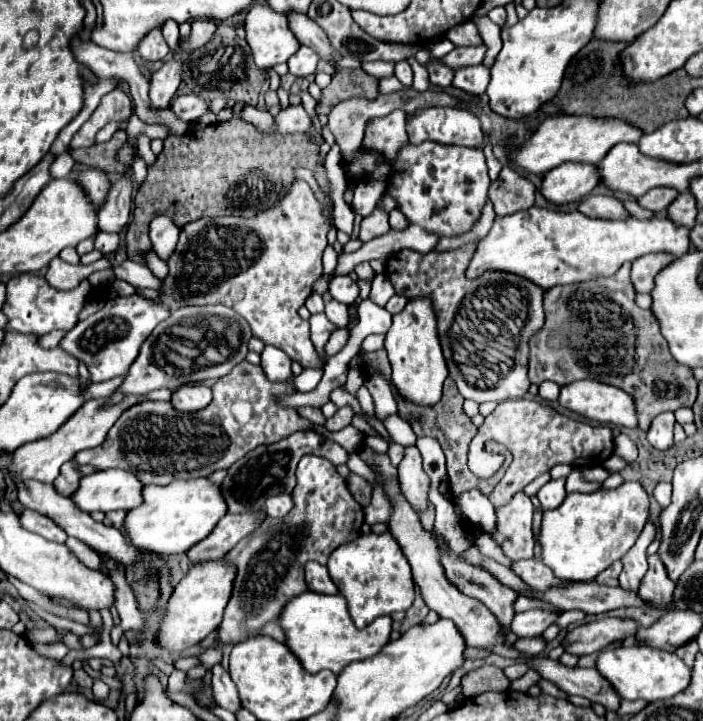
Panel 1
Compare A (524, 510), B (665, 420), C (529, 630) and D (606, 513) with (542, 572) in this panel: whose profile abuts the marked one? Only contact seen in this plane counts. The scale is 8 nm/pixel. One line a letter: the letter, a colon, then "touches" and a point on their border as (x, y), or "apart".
A: touches (523, 558)
B: apart
C: apart
D: touches (553, 571)

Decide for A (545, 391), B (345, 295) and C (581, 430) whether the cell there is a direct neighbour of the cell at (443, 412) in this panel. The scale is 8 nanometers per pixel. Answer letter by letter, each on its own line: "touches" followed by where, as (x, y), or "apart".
A: apart
B: apart
C: touches (496, 485)

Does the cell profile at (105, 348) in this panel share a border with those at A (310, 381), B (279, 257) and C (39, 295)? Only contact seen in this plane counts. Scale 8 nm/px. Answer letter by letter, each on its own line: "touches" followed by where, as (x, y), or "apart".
A: apart
B: touches (166, 306)
C: touches (72, 327)

